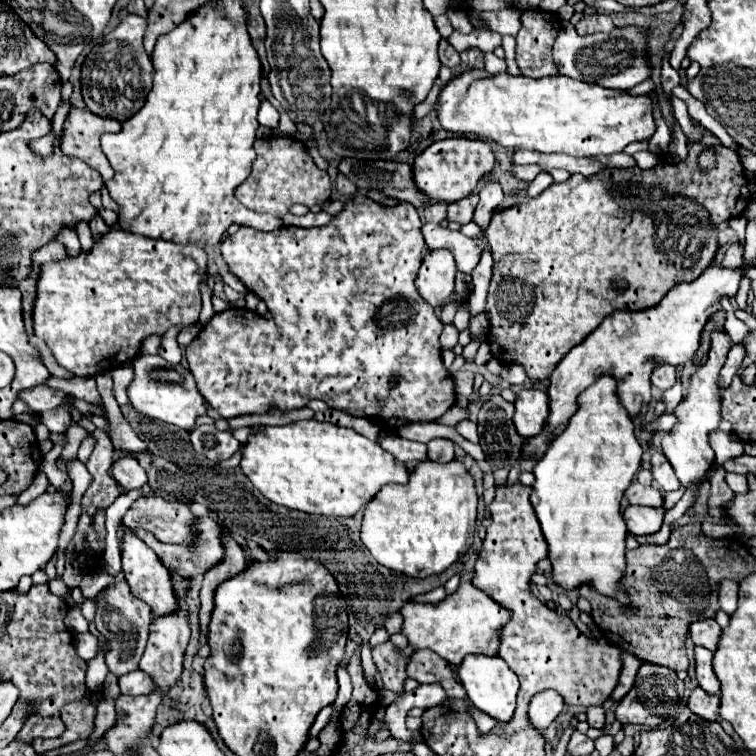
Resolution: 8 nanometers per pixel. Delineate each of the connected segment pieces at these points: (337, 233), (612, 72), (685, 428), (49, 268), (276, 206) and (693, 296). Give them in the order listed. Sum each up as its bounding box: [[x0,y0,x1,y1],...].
[[186,194,456,432],[554,22,650,90],[662,330,730,486],[34,228,208,378],[236,136,330,218],[520,262,740,462]]

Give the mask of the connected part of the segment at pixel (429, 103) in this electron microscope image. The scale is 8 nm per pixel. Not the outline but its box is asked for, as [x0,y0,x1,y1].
[412,84,440,121]

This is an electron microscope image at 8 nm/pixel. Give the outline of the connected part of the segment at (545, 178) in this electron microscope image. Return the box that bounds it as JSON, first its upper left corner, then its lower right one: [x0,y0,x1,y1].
[527,172,552,198]

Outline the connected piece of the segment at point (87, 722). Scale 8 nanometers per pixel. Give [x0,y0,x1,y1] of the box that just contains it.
[32,696,96,750]

